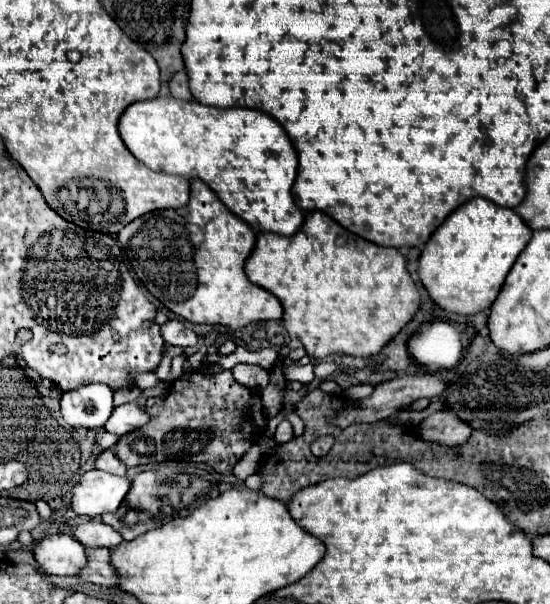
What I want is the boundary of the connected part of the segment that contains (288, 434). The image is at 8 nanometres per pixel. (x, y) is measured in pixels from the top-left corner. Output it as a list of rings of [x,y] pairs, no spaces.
[[[283,420],[276,430],[274,440],[277,444],[283,444],[283,442],[289,442],[293,438],[293,426],[289,420]]]

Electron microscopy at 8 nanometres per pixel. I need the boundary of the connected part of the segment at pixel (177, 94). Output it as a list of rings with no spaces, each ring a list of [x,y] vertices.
[[[177,72],[171,82],[169,82],[169,90],[173,98],[179,100],[191,100],[191,92],[189,92],[189,80],[187,80],[187,72]]]

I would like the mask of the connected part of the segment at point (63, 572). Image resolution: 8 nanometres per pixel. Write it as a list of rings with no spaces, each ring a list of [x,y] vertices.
[[[65,534],[43,538],[33,554],[43,572],[57,576],[75,576],[83,570],[83,564],[87,564],[87,548]]]

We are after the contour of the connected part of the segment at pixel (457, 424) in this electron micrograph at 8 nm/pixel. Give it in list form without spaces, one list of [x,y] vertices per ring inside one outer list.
[[[443,408],[433,412],[429,418],[425,418],[419,424],[419,432],[423,440],[433,440],[447,446],[459,446],[469,440],[473,428],[469,424],[463,424],[463,420],[455,416],[455,412],[451,412],[449,408]]]

